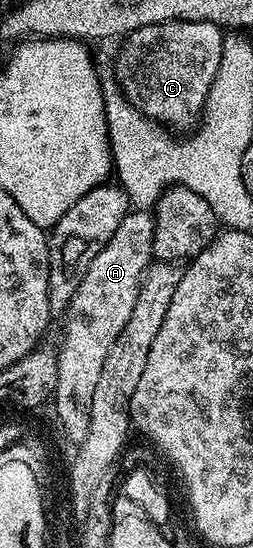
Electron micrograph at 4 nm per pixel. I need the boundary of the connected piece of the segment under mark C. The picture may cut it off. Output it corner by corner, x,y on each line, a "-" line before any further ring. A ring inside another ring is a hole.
181,19
158,25
146,25
142,29
132,31
119,44
120,52
116,55
116,79
124,90
123,98
130,105
134,105
136,111
142,112
145,119
161,124
176,133
191,132
199,124
200,116
204,114
210,85
222,61
222,45
225,38
225,32
212,23

